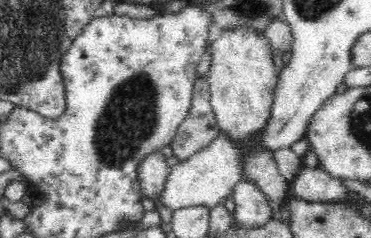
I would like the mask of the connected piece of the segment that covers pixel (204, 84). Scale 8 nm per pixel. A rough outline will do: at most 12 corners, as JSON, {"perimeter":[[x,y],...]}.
{"perimeter":[[207,76],[196,78],[191,108],[170,143],[178,162],[220,136]]}

